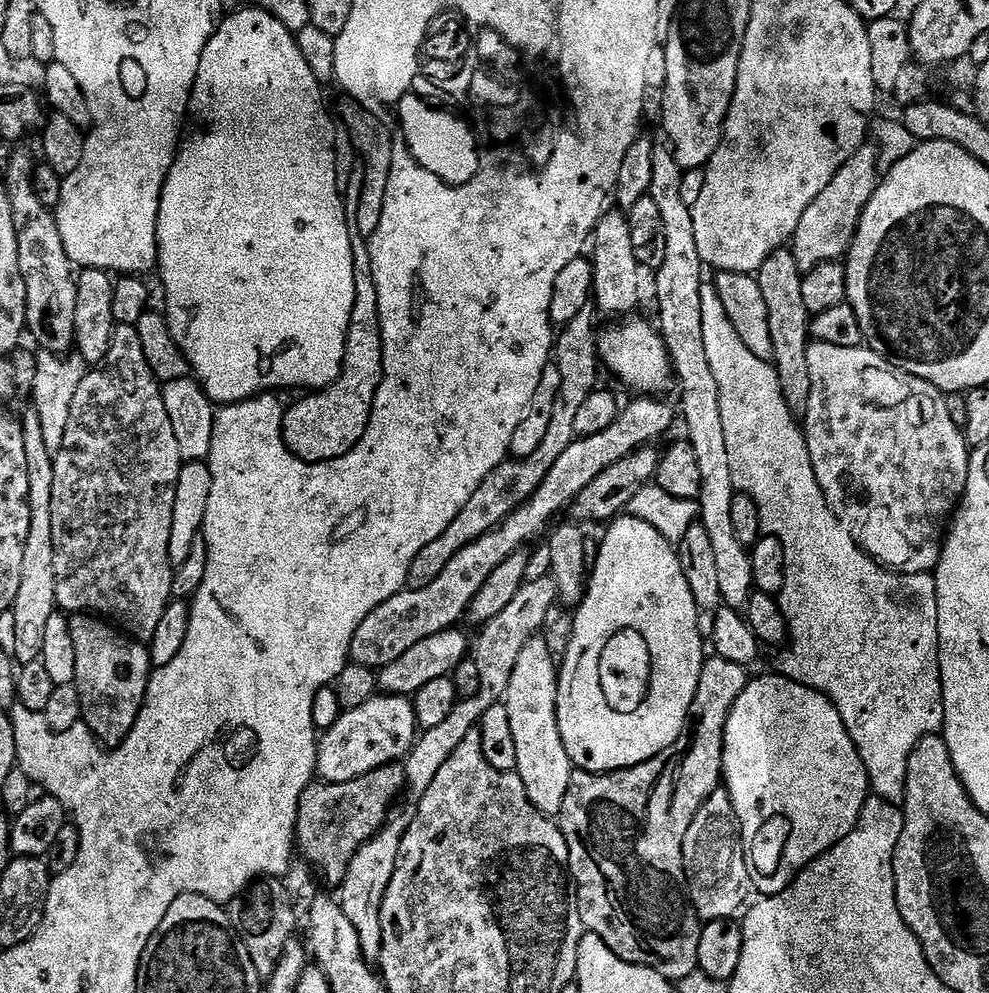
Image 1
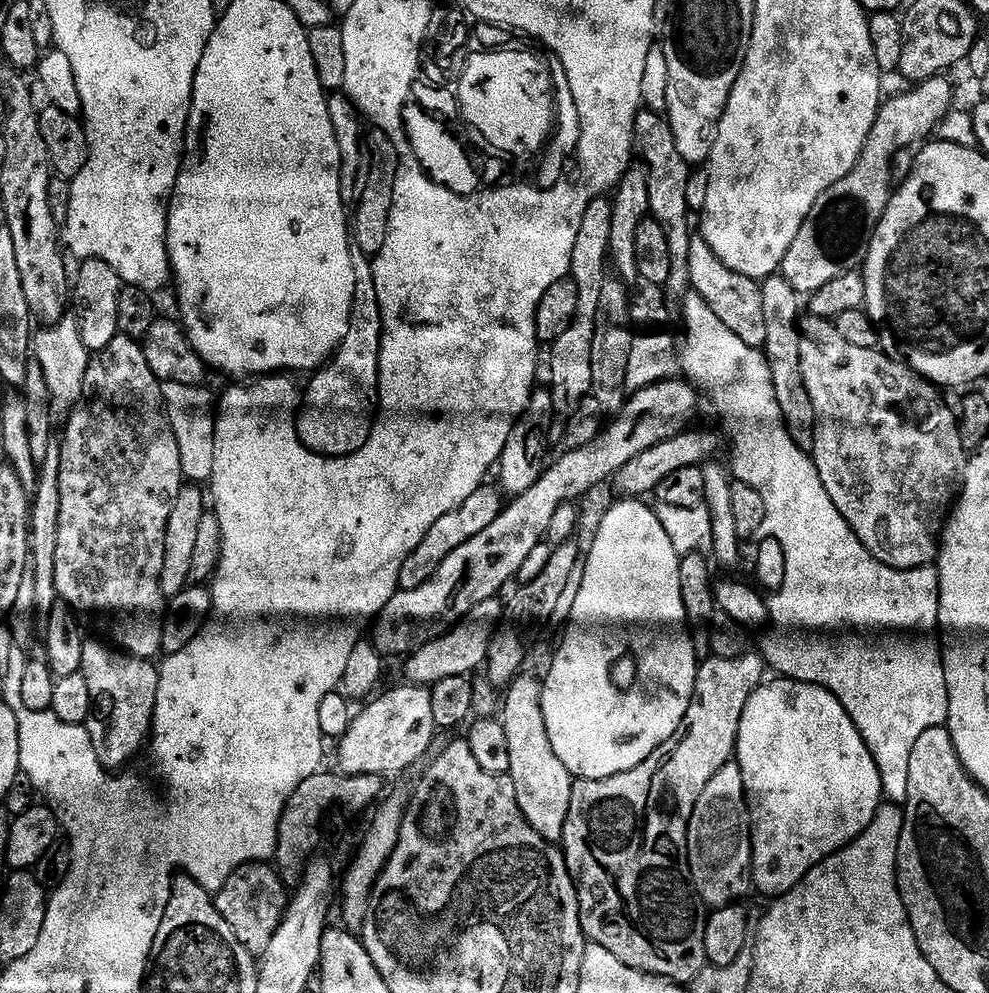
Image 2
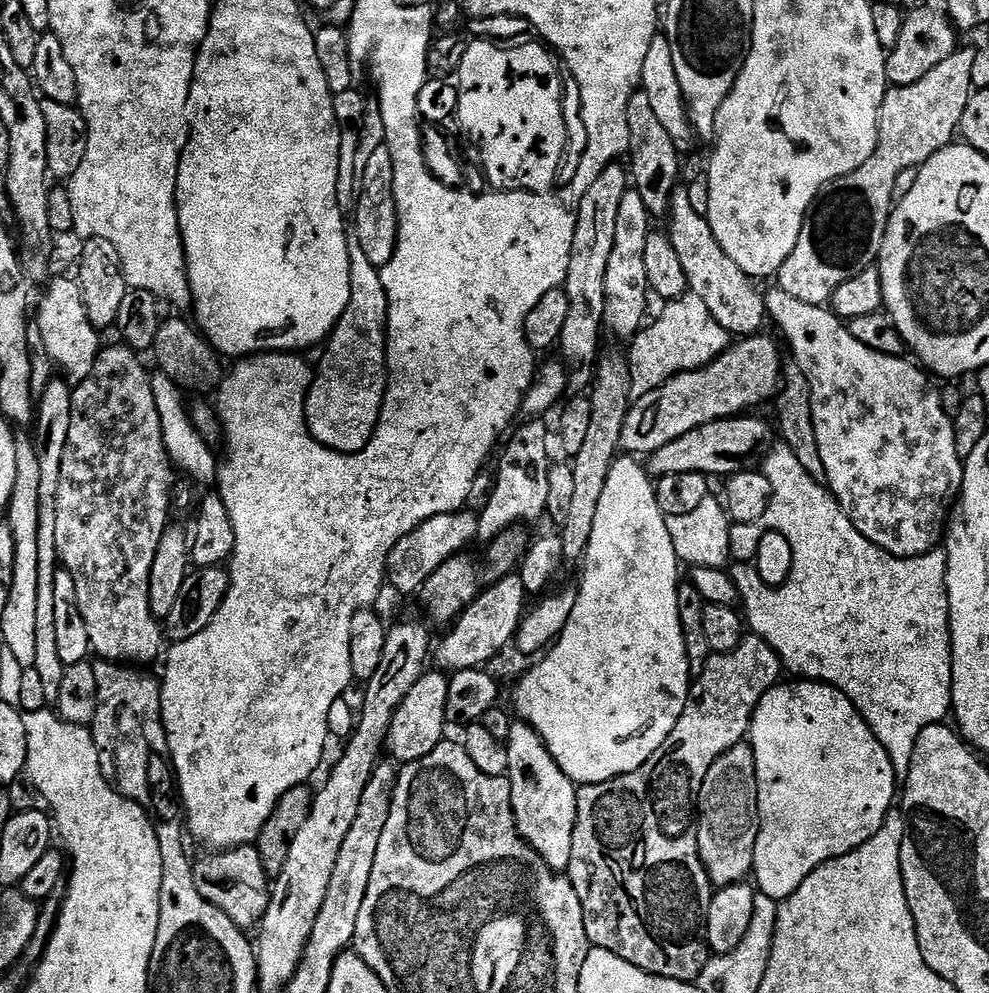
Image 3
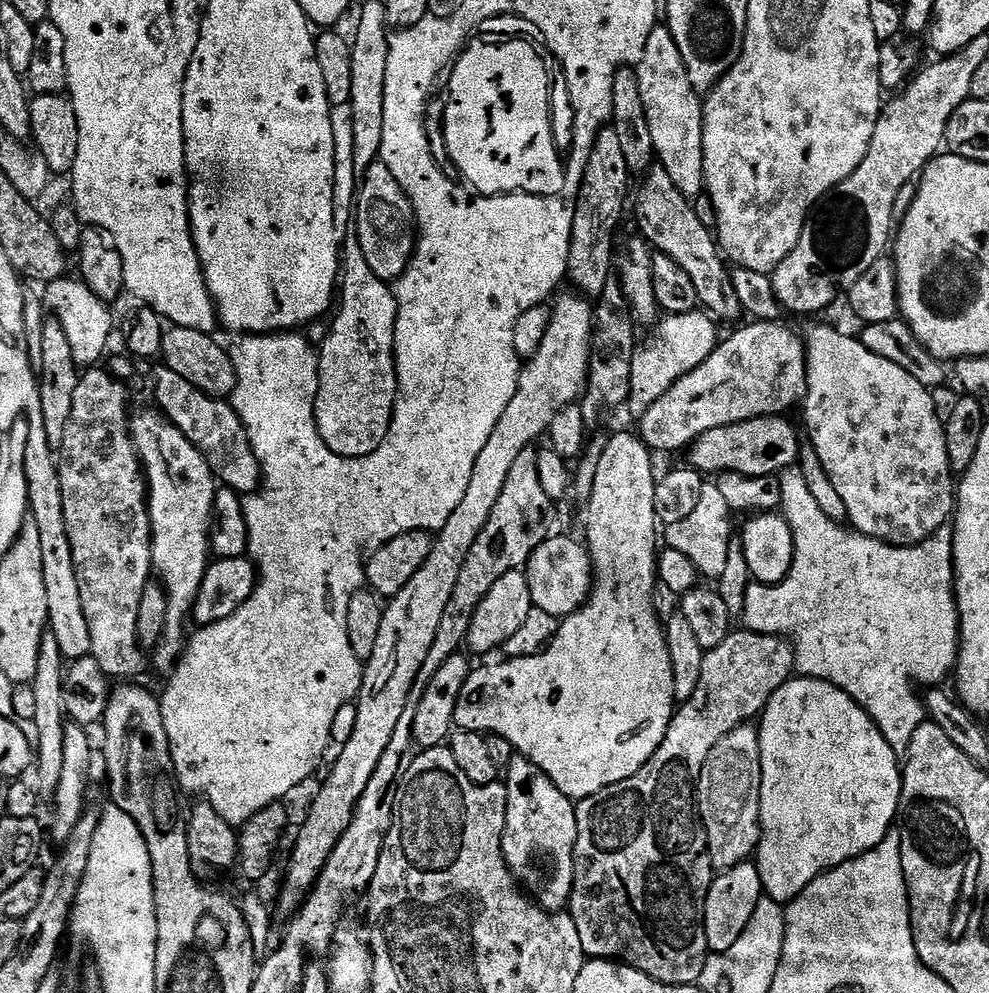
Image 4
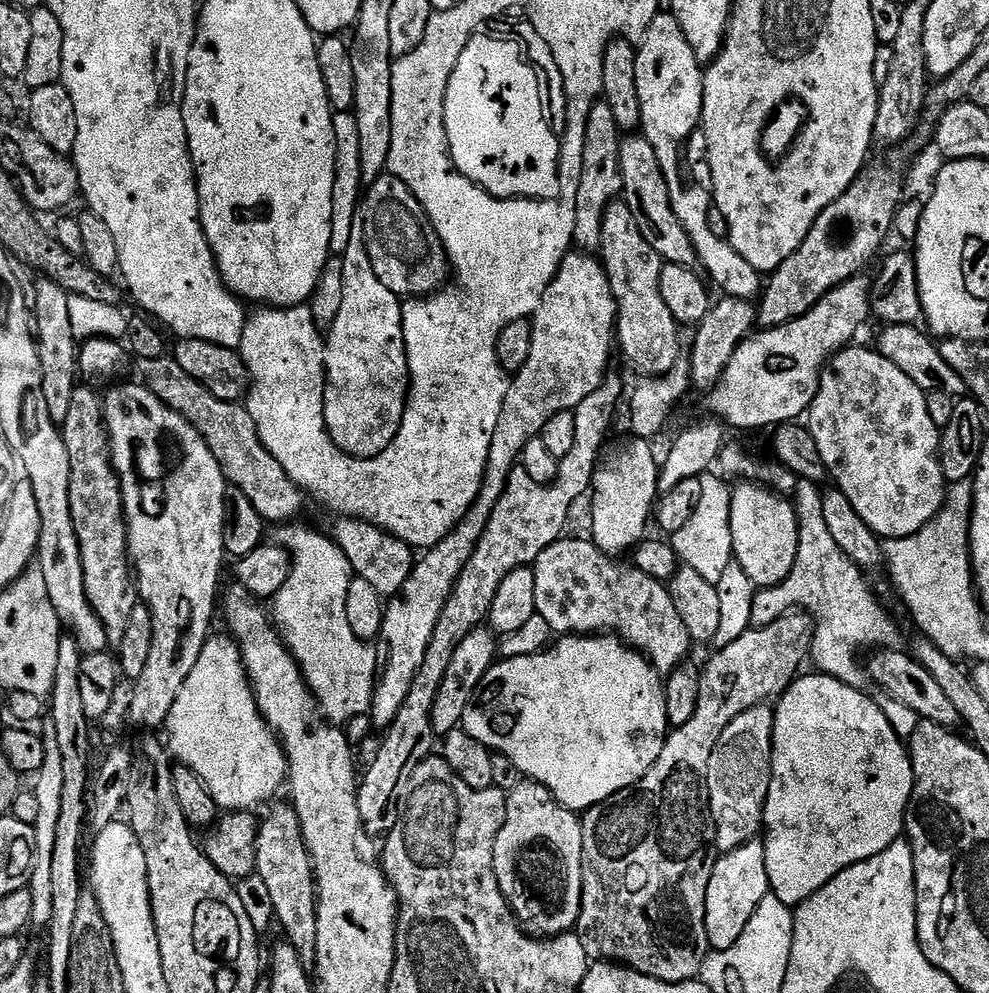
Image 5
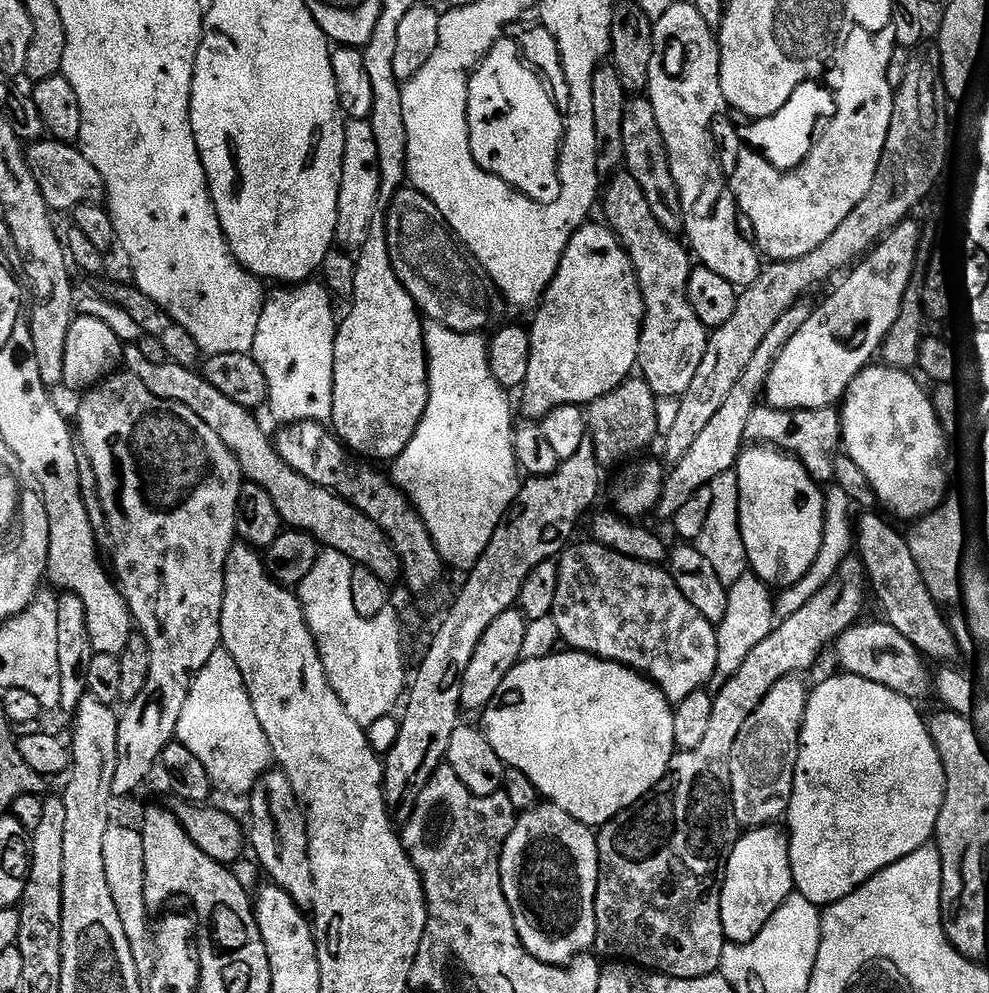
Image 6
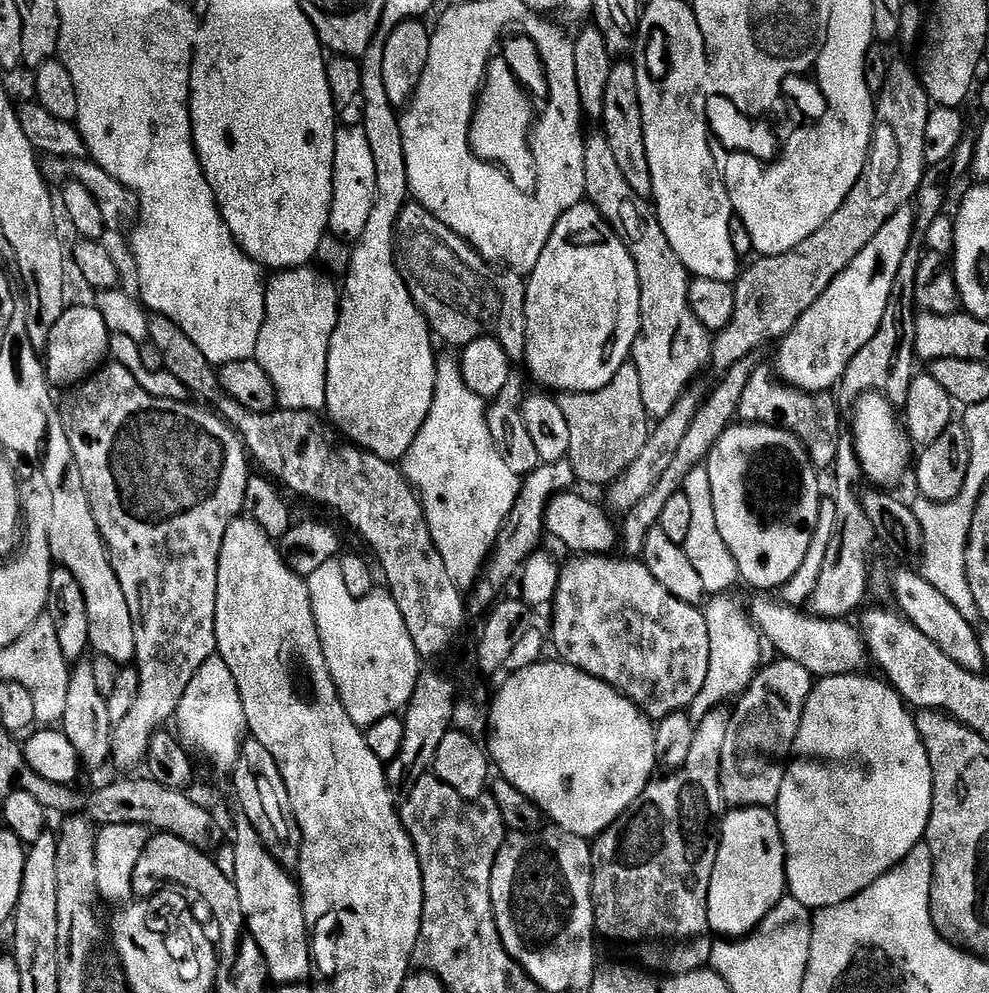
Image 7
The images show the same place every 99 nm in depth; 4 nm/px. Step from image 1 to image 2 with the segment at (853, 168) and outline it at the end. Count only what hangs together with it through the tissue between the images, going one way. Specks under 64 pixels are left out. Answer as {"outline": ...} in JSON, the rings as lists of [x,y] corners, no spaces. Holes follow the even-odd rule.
{"outline":[[[947,75],[931,77],[909,88],[909,92],[881,103],[880,113],[876,115],[854,170],[850,170],[846,178],[834,182],[834,186],[810,206],[810,214],[806,214],[802,230],[798,230],[798,238],[790,242],[782,275],[796,293],[811,294],[831,279],[838,278],[838,274],[863,269],[872,235],[894,191],[894,158],[903,148],[923,145],[935,133],[942,118],[953,111],[952,86]]]}

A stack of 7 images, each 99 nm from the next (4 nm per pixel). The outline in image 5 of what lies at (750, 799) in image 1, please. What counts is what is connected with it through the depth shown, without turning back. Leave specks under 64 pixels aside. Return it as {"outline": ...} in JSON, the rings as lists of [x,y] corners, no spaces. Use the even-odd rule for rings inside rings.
{"outline":[[[801,675],[793,680],[792,685],[774,704],[776,717],[774,718],[774,738],[772,739],[772,777],[764,807],[762,843],[766,850],[768,886],[771,895],[777,896],[780,901],[789,906],[798,906],[802,902],[806,902],[806,898],[818,894],[818,890],[822,890],[822,886],[826,886],[826,882],[830,882],[835,876],[842,874],[842,870],[846,870],[858,862],[866,862],[866,858],[874,858],[874,854],[882,854],[882,850],[886,850],[886,846],[901,839],[905,835],[904,816],[908,812],[908,803],[912,800],[912,791],[916,785],[909,749],[906,747],[905,741],[894,730],[894,726],[890,726],[879,703],[875,699],[872,701],[867,696],[867,691],[851,688],[850,685],[838,682],[832,676],[815,675]]]}

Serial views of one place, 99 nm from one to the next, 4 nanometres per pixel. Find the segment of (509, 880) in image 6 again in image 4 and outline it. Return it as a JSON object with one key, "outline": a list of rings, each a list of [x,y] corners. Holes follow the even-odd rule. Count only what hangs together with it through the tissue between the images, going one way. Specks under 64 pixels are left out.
{"outline":[[[513,755],[506,776],[508,805],[502,850],[508,869],[541,908],[563,912],[569,907],[574,886],[574,850],[578,838],[576,804],[525,756]]]}

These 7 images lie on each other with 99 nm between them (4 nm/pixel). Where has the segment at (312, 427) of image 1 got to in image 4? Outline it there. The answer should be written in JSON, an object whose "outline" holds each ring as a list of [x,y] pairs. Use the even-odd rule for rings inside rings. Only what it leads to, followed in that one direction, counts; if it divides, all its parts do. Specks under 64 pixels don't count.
{"outline":[[[348,238],[342,244],[342,283],[338,288],[338,307],[335,309],[336,317],[332,320],[332,329],[328,332],[328,337],[324,340],[324,345],[319,345],[318,355],[320,357],[320,377],[318,378],[318,390],[316,391],[316,429],[322,438],[322,442],[326,442],[326,446],[330,446],[330,450],[334,450],[334,454],[339,456],[369,456],[374,454],[374,450],[378,450],[378,446],[382,446],[382,442],[386,438],[386,434],[390,430],[390,422],[394,414],[394,406],[396,405],[396,355],[394,354],[394,330],[396,329],[396,293],[385,281],[376,277],[374,270],[370,270],[370,266],[366,262],[366,254],[362,254],[362,246],[358,246],[358,242],[354,238]]]}

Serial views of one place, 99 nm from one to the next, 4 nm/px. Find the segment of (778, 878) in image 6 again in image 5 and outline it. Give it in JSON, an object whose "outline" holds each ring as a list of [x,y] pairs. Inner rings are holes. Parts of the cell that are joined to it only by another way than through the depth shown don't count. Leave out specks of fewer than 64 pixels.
{"outline":[[[759,839],[738,846],[733,852],[723,853],[710,874],[710,886],[706,890],[706,938],[709,949],[714,952],[730,950],[730,946],[742,938],[742,930],[746,930],[746,922],[754,918],[754,910],[758,910],[762,898],[768,895],[766,850]]]}

